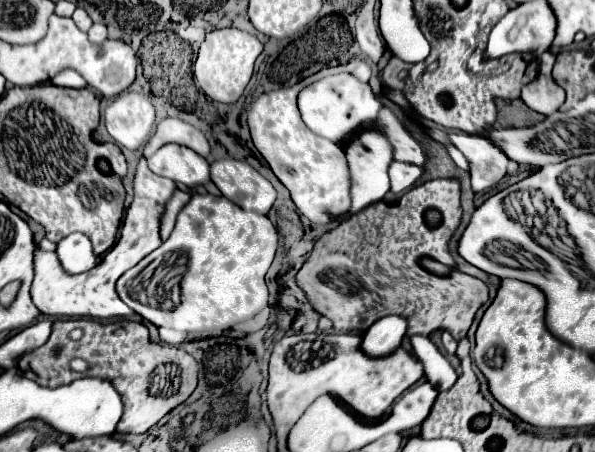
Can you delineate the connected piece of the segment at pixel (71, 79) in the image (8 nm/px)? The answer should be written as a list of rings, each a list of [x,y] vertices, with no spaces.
[[[62,70],[60,76],[54,76],[50,80],[52,84],[58,84],[58,86],[70,86],[70,88],[86,88],[86,82],[74,72],[74,70]]]

